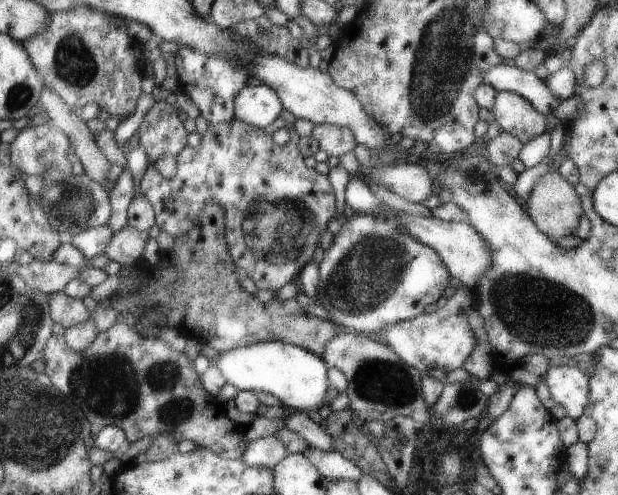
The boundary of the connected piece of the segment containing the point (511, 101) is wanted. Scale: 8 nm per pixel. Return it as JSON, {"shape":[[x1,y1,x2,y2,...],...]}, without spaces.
{"shape":[[497,92,491,111,501,131,516,136,523,144,548,129,546,116,517,93]]}

